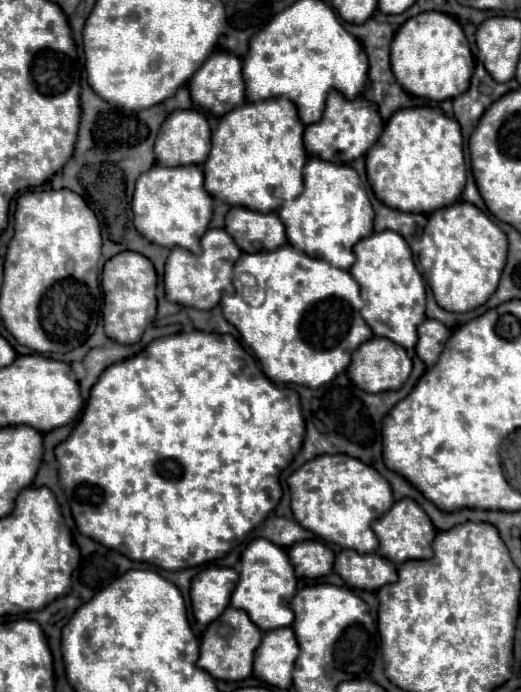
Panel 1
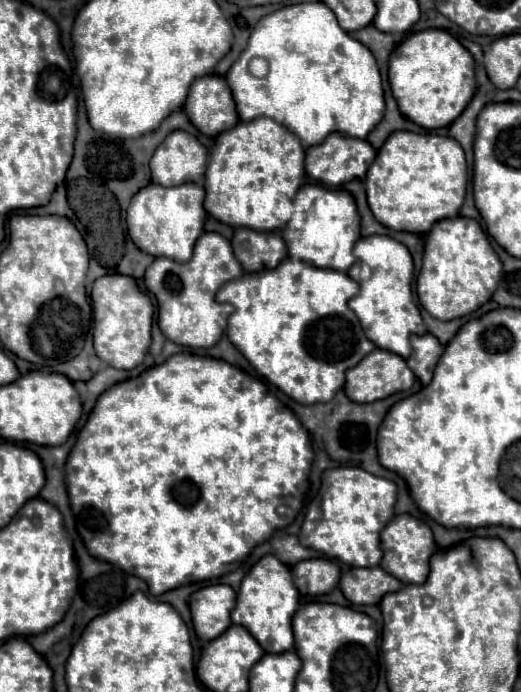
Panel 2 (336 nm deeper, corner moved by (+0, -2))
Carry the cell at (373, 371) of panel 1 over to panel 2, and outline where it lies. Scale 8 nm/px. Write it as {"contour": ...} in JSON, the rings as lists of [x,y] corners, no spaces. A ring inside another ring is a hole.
{"contour":[[[373,349],[357,367],[347,371],[347,383],[345,383],[345,393],[351,397],[355,403],[373,403],[379,399],[385,399],[393,393],[399,391],[409,391],[415,381],[415,375],[407,367],[405,359],[383,349]]]}

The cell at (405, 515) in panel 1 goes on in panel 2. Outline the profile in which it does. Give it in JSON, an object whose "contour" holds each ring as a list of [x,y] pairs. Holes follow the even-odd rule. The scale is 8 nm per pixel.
{"contour":[[[397,515],[383,529],[383,533],[381,533],[381,545],[383,545],[381,547],[383,549],[381,567],[387,569],[387,573],[391,573],[393,577],[397,577],[401,583],[421,585],[421,583],[427,581],[429,559],[431,559],[431,555],[437,549],[433,533],[431,533],[431,529],[429,529],[427,523],[423,523],[421,519],[415,519],[411,515]]]}

